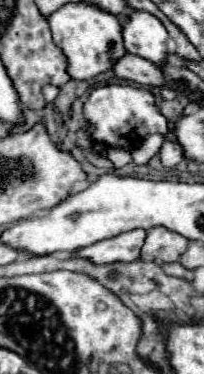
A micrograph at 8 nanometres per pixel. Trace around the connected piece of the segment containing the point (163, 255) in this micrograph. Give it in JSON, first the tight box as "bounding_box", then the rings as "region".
{"bounding_box":[140,226,188,262],"region":[[[162,226],[150,228],[146,232],[146,242],[142,246],[140,260],[152,260],[152,262],[176,262],[180,254],[188,248],[188,238],[170,232]]]}

